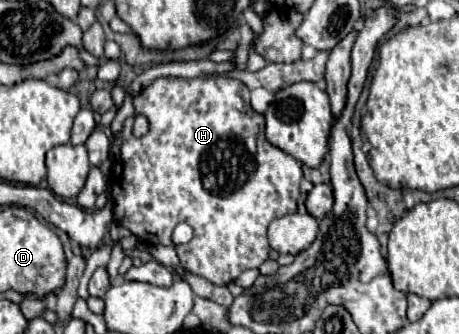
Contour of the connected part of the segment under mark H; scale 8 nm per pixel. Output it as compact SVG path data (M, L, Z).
M218 74L216 76L198 76L198 78L158 78L158 80L154 80L146 90L142 90L134 98L134 108L136 108L136 112L144 114L150 120L150 132L144 138L134 138L132 136L132 118L126 118L126 122L122 126L124 160L122 160L122 154L120 154L120 164L118 162L114 164L112 182L110 182L110 192L112 192L112 198L114 198L114 218L116 218L116 222L120 222L136 238L140 238L140 242L146 242L146 244L164 244L164 246L170 244L172 230L174 230L174 226L178 222L190 224L192 230L194 230L194 238L188 244L176 246L178 258L180 258L182 266L188 272L192 272L196 276L202 276L202 278L206 278L208 282L212 282L216 286L230 284L244 270L258 268L262 262L266 262L268 260L268 254L270 254L270 244L266 240L266 228L268 228L268 224L274 218L296 212L296 202L298 202L298 196L300 196L298 186L300 186L302 170L300 170L298 160L294 160L290 154L274 148L262 136L264 128L262 128L262 124L258 126L256 112L250 106L250 92L248 92L248 88L240 80L234 80L234 78L228 78L228 76L218 76Z

